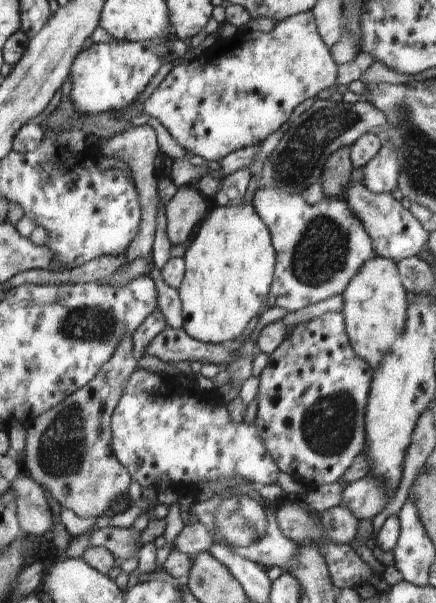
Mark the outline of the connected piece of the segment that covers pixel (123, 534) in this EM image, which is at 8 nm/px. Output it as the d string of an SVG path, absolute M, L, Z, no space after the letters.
M111 526L103 527L96 529L90 535L88 547L106 548L118 562L124 562L126 559L136 556L140 550L135 545L139 534L132 527L127 529Z

